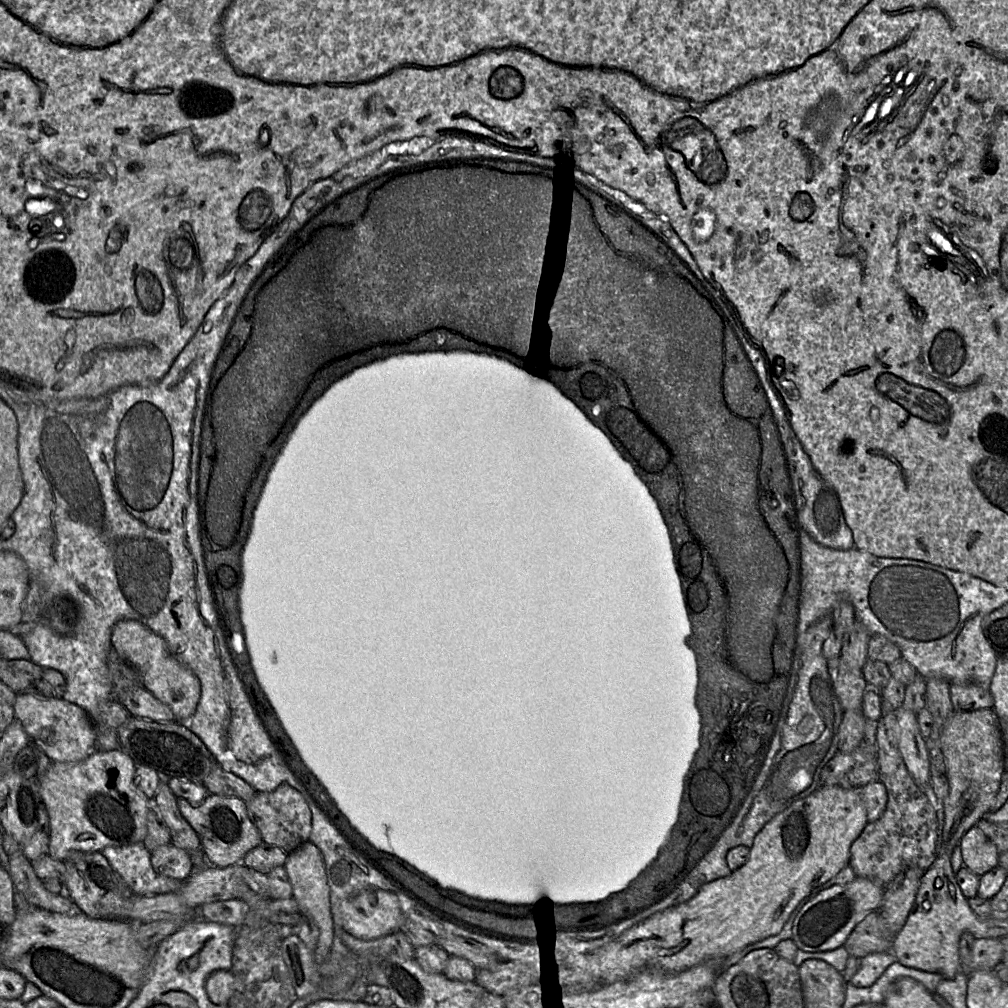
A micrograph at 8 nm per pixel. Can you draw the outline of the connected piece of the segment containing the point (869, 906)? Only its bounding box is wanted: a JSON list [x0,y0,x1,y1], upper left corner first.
[791,877,885,952]

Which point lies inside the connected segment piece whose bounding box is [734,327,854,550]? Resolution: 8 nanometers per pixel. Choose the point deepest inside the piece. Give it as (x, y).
(818, 509)

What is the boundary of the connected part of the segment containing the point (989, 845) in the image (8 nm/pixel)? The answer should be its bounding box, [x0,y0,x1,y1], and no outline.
[959,826,999,877]

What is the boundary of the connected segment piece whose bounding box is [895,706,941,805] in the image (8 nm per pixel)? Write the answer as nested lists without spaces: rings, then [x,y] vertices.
[[[901,706],[895,709],[895,716],[897,718],[897,722],[900,728],[898,748],[905,762],[907,770],[909,771],[910,775],[914,779],[916,785],[927,795],[927,797],[930,800],[933,800],[935,805],[941,805],[941,804],[938,804],[938,800],[931,786],[930,762],[929,762],[928,751],[926,747],[926,739],[920,733],[920,729],[916,719],[916,714],[911,710],[905,709],[903,706]]]

